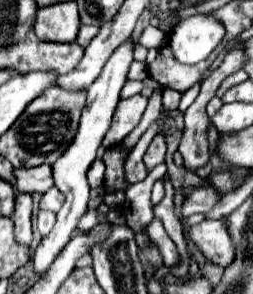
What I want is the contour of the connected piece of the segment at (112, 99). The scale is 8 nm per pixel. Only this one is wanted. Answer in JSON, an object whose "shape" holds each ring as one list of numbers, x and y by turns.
{"shape":[[127,38,107,60,107,64,103,66,103,72,99,74,99,78,87,88,87,106,83,108,83,116,81,116,81,124,79,124,79,132,75,136,75,140,71,142,71,146,59,156,59,160,51,166,53,168,53,180,55,186,67,196,61,212,57,214,57,222,53,226,53,230,39,242,39,246,35,248,31,262,33,262,33,272,41,278,45,276,45,272,49,270,49,266,55,262,55,258,61,254,61,250,65,248,65,244,69,242,71,234,77,228,79,218,85,214,87,210,87,202,89,202,89,182,87,182,87,170,91,166,91,162,95,160,95,152,101,146,101,140,105,136,105,132,109,130,111,124,111,116,113,110,119,102,119,92,125,84,129,66,133,62,133,48,135,42,131,38]]}

